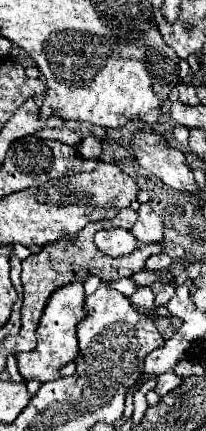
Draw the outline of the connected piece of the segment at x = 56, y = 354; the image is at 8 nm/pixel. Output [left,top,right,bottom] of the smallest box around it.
[18,283,86,383]

